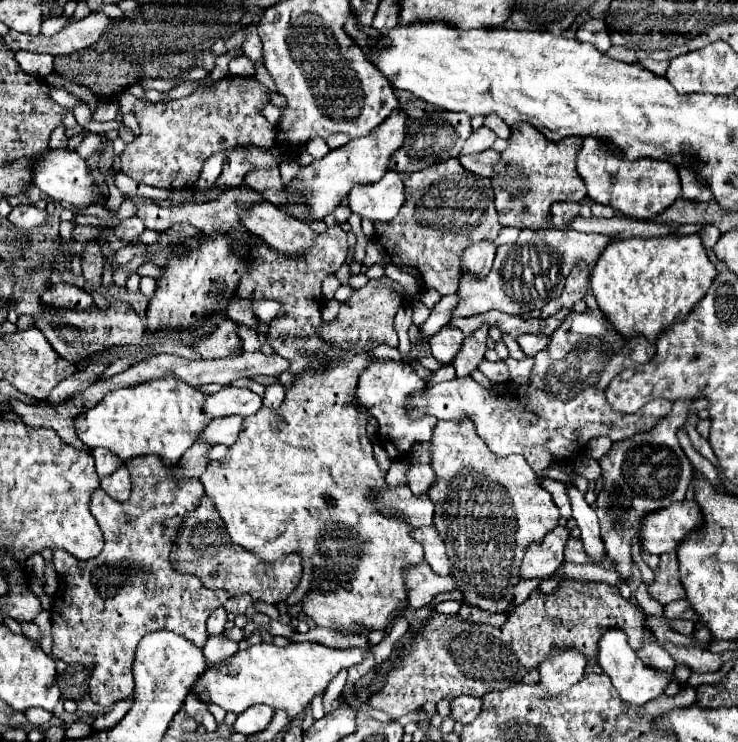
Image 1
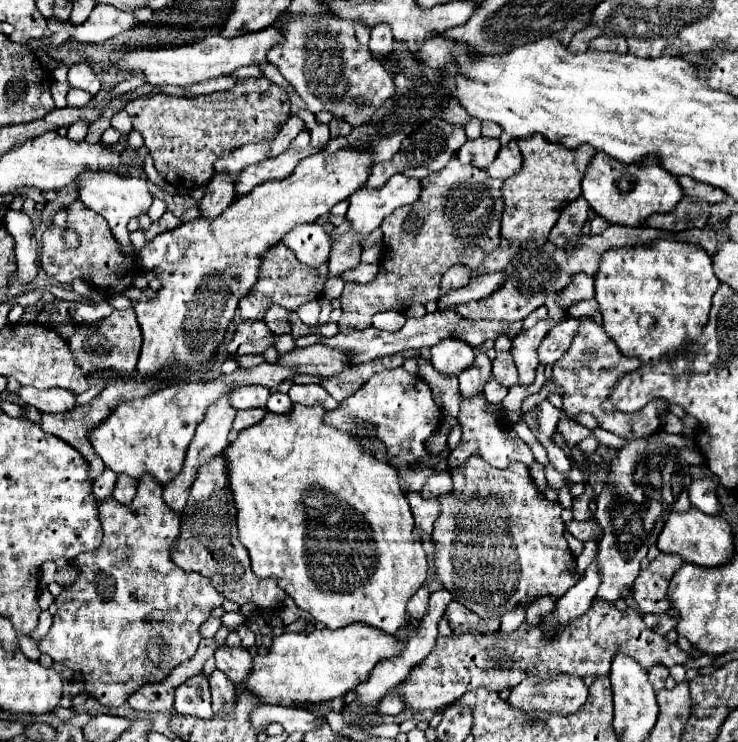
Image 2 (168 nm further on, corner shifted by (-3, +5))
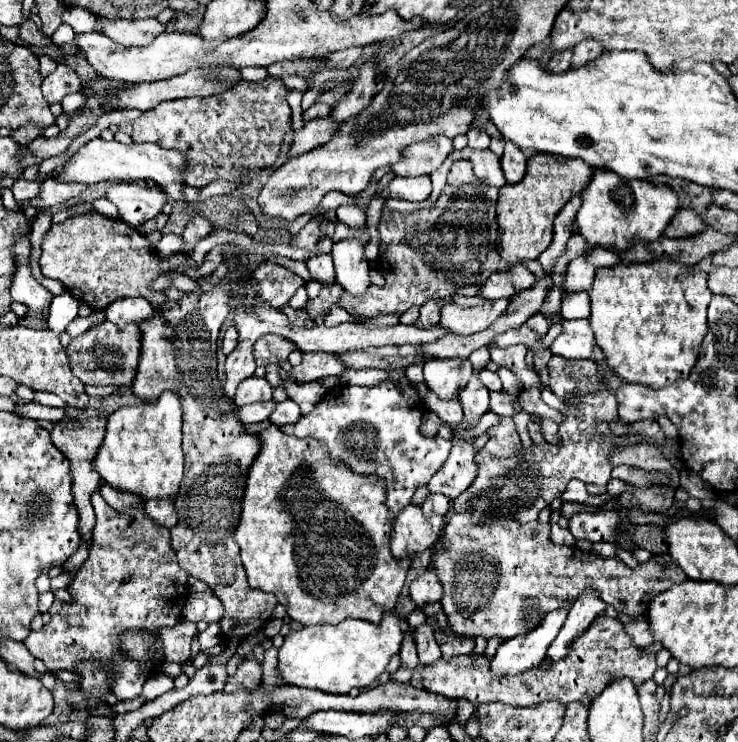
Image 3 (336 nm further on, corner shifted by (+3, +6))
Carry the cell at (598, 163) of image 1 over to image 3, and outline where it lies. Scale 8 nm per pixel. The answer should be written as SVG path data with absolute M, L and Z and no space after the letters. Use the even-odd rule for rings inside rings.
M595 168L581 198L583 204L577 212L579 234L595 246L613 246L619 250L627 250L639 240L657 240L679 208L673 188L651 184L649 180L627 180L607 168Z

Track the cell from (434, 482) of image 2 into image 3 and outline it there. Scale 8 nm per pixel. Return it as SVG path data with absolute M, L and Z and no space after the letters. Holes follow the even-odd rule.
M429 494L425 498L425 502L421 504L421 510L423 510L425 516L431 516L431 514L445 516L447 510L451 508L451 504L453 504L453 500L449 496L445 496L445 494Z

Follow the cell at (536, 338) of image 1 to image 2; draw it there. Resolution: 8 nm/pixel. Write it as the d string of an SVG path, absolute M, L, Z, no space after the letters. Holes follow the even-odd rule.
M565 319L563 323L555 325L547 337L543 339L543 343L539 345L537 353L539 353L539 361L543 363L555 363L557 359L563 357L563 353L569 349L573 337L577 335L579 329L579 319Z

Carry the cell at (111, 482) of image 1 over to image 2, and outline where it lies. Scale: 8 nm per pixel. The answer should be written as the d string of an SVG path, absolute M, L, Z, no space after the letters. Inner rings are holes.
M119 475L115 491L113 491L113 499L123 505L129 505L129 501L133 501L133 497L135 497L135 491L137 491L137 481L133 481L131 477Z

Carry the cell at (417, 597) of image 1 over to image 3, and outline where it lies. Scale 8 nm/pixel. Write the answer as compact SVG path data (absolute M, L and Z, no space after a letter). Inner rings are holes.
M409 630L403 638L403 646L401 646L401 662L409 668L415 668L417 664L417 646L415 646L415 640L413 640L413 632Z

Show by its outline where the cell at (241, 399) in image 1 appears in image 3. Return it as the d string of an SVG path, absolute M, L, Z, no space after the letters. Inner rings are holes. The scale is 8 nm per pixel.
M251 376L237 386L237 394L235 394L237 406L245 406L253 402L267 402L267 400L271 400L271 384L265 378Z

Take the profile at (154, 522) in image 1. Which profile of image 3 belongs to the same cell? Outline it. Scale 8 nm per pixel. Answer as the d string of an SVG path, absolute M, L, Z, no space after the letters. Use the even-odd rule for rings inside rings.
M93 492L91 504L97 514L97 524L93 528L93 542L91 542L91 552L89 558L81 564L79 572L75 574L73 582L69 584L69 594L71 602L63 604L61 600L55 600L53 606L49 608L51 622L43 626L39 632L31 632L27 636L25 646L27 650L45 662L49 672L59 672L59 670L69 670L77 672L77 666L81 666L87 660L105 660L111 666L111 678L107 684L111 686L111 692L117 696L117 700L129 700L141 694L147 678L155 676L161 672L161 648L163 642L153 640L151 642L151 658L147 662L139 662L125 652L121 652L119 642L127 630L147 630L147 632L157 632L163 626L175 626L183 618L183 608L189 596L189 586L187 578L189 574L177 564L177 558L171 550L171 540L169 540L169 530L165 526L159 526L155 520L151 520L145 512L143 502L139 506L126 510L124 513L117 512L115 508L109 508L109 504L103 500L103 496Z

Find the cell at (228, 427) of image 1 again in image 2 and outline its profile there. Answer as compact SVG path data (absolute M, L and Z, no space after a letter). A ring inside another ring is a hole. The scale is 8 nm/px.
M249 409L249 411L237 411L237 417L233 421L233 429L235 431L243 431L251 425L255 425L257 421L261 421L265 417L267 409Z

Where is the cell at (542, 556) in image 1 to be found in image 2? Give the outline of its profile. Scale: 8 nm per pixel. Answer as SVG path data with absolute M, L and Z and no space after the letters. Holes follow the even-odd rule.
M571 521L565 525L567 531L577 537L579 541L599 541L601 539L601 525L597 525L597 521Z

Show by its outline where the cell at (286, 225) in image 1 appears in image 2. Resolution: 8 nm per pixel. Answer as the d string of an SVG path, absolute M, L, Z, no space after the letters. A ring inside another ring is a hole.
M319 223L299 225L287 233L282 242L295 253L295 257L309 265L323 265L329 261L331 239Z

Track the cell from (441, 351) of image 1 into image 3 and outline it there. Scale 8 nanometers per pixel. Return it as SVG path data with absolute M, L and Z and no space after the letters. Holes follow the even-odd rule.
M431 358L425 362L425 384L439 398L453 398L471 378L473 366L467 358Z

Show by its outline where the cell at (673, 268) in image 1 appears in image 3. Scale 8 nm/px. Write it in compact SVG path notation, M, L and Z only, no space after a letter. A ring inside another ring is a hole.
M673 258L653 260L645 264L615 264L599 268L595 274L591 296L591 328L595 342L603 350L607 366L625 382L647 384L651 388L663 388L667 384L685 378L695 366L699 346L707 334L707 306L711 290L707 286L707 272L685 266Z

